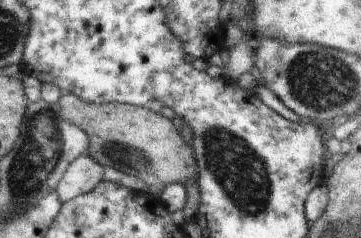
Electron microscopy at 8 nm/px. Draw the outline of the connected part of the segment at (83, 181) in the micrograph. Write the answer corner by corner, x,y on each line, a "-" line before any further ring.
84,154
75,158
63,173
56,190
61,203
89,193
103,180
104,167

